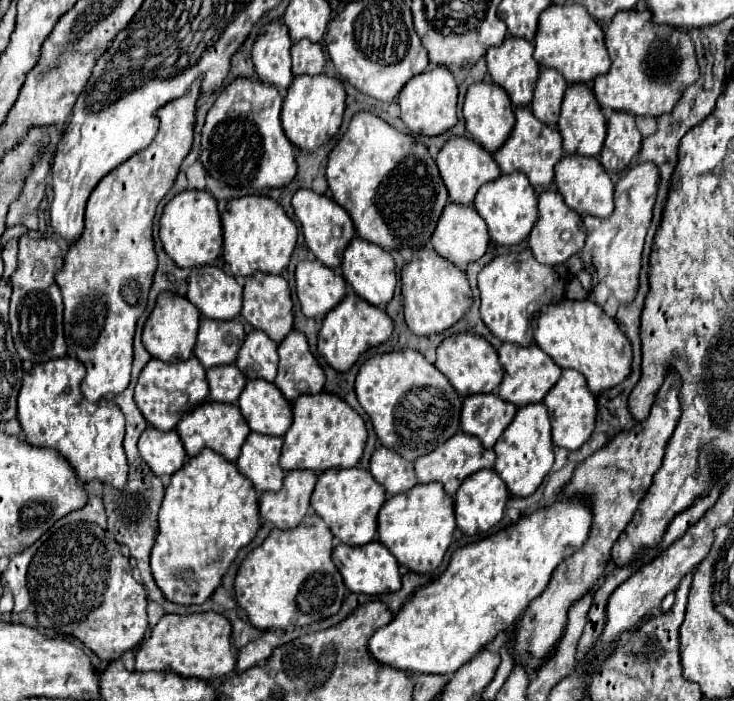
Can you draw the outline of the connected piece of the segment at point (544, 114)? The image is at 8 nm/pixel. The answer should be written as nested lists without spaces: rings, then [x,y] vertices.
[[[543,69],[531,103],[533,115],[545,125],[555,127],[559,121],[565,89],[567,89],[567,81],[561,77],[561,73],[557,73],[555,69]]]

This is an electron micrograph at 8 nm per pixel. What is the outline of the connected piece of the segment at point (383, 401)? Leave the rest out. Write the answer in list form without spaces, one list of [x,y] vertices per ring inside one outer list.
[[[403,349],[367,359],[359,369],[355,393],[379,441],[407,461],[417,461],[421,455],[431,453],[459,431],[461,397],[419,351]]]

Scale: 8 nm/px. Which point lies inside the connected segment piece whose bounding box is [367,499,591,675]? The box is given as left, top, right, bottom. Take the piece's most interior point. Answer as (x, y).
(488, 584)

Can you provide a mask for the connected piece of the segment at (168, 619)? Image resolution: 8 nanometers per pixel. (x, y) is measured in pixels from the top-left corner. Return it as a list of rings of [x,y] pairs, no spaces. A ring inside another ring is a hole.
[[[193,613],[193,615],[163,615],[161,621],[151,631],[151,637],[145,639],[137,649],[137,671],[171,671],[181,677],[197,679],[217,679],[229,675],[235,669],[235,653],[231,651],[231,623],[219,613]]]

